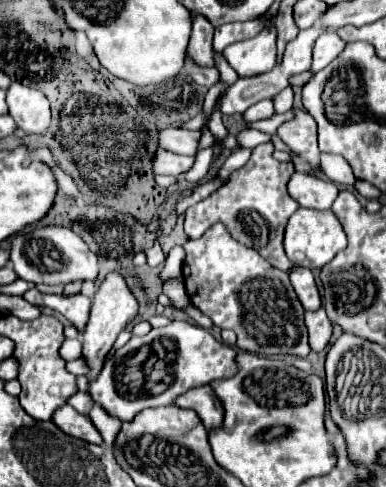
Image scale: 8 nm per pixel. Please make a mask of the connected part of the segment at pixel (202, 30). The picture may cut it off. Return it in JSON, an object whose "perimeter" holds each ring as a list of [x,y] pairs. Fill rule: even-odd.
{"perimeter":[[[195,16],[191,44],[189,44],[187,54],[191,56],[191,60],[197,66],[205,66],[205,68],[215,66],[215,60],[213,60],[213,32],[215,32],[215,28],[211,24],[207,24],[207,20],[203,20],[203,16]]]}

